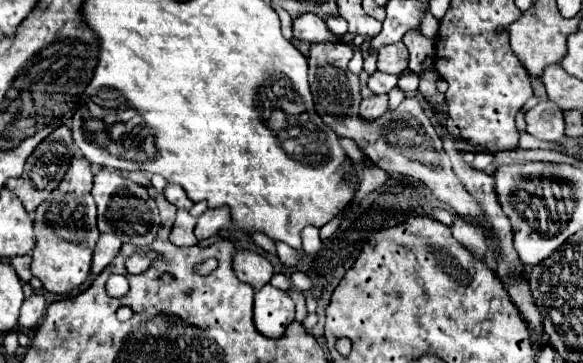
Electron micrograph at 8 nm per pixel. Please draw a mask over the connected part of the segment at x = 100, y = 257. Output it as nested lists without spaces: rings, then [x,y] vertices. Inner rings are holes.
[[[102,234],[100,236],[96,250],[94,250],[94,260],[92,260],[92,274],[94,276],[100,274],[114,260],[120,246],[122,246],[122,242],[114,234]]]

